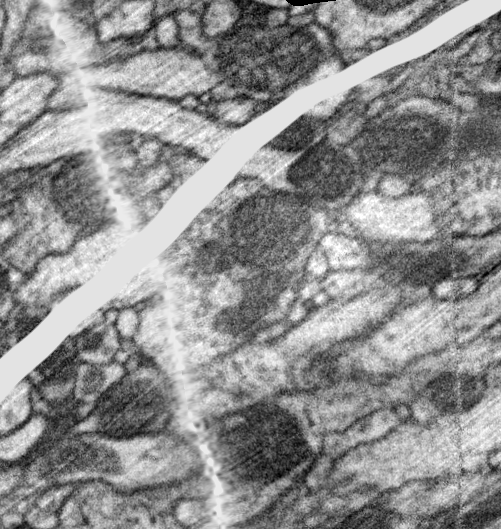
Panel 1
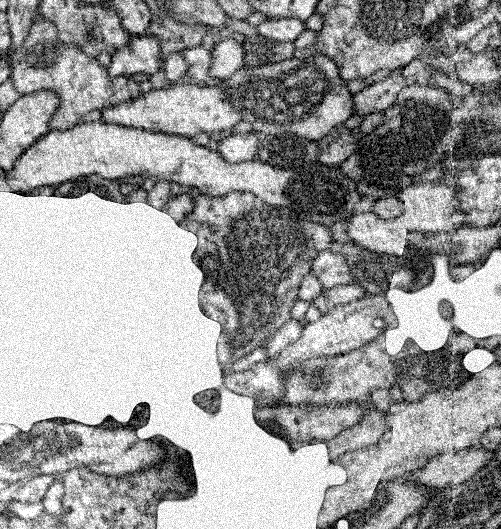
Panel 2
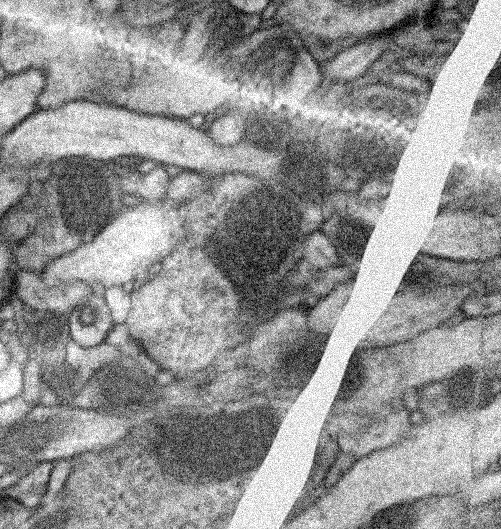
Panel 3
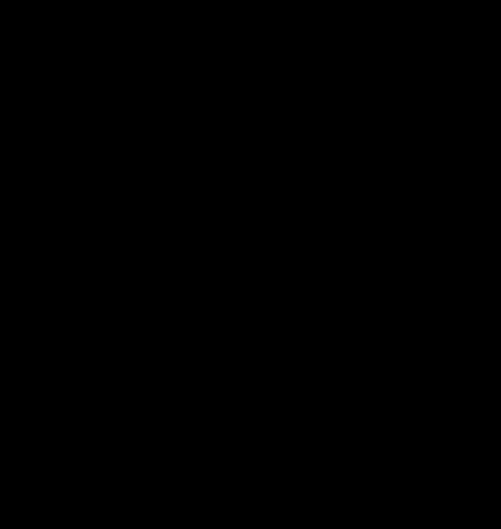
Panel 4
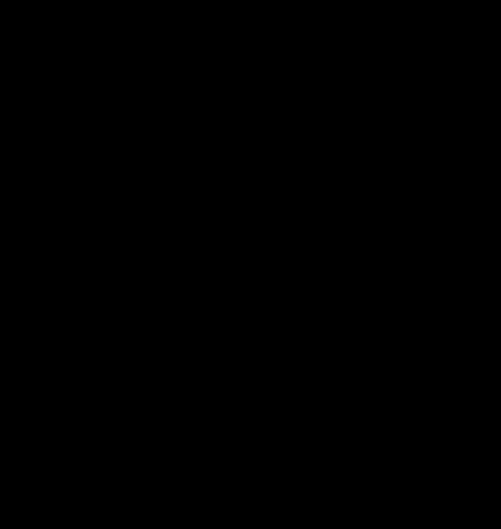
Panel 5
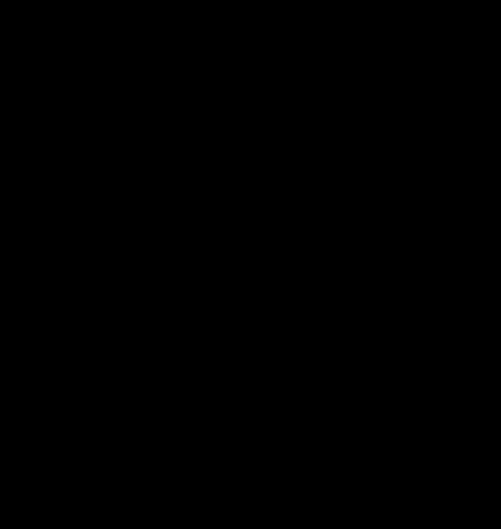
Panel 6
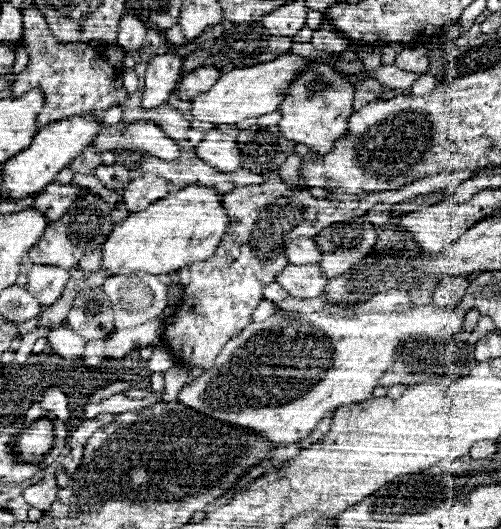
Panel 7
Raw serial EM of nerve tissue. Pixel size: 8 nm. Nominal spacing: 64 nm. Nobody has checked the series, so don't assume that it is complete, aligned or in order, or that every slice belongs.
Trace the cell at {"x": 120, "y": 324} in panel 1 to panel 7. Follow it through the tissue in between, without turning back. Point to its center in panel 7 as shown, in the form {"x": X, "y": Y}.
{"x": 137, "y": 297}

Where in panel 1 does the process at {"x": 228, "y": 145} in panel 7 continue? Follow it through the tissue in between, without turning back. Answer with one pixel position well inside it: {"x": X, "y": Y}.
{"x": 240, "y": 111}

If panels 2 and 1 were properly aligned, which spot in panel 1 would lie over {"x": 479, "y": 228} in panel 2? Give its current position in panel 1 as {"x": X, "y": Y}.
{"x": 478, "y": 236}

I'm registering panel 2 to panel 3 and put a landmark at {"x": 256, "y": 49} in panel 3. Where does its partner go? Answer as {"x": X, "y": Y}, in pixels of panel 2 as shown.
{"x": 288, "y": 77}

